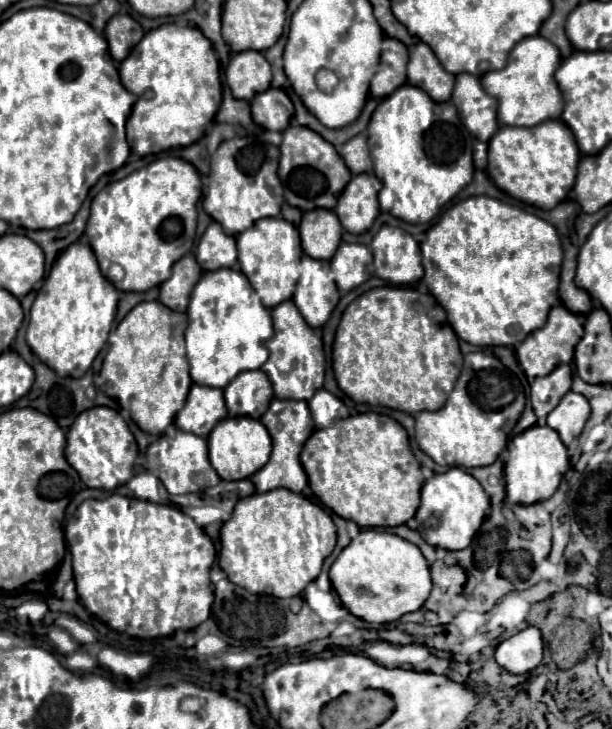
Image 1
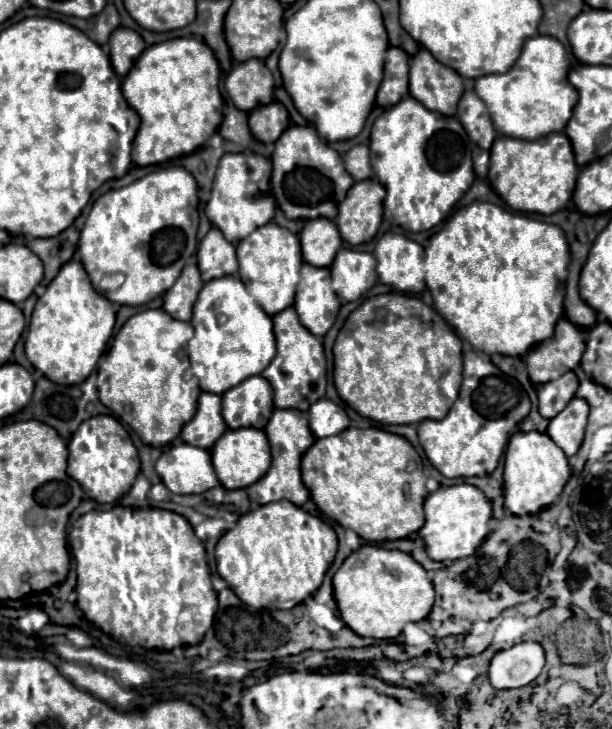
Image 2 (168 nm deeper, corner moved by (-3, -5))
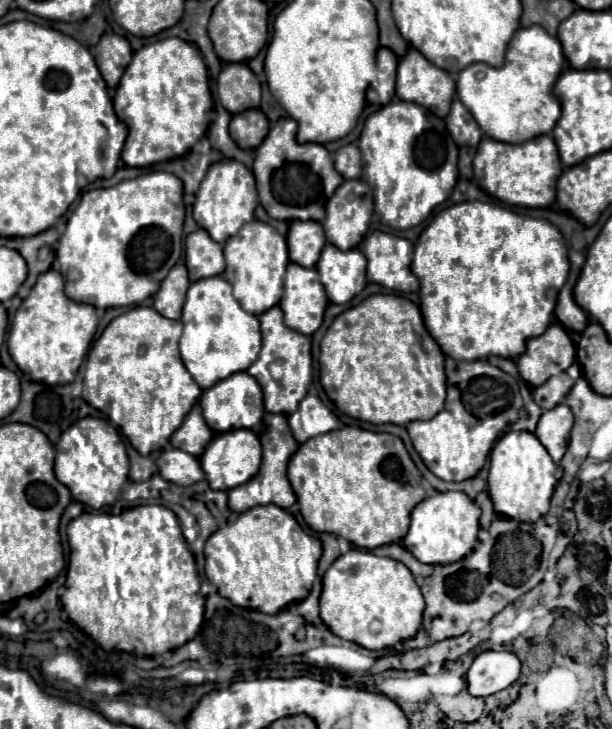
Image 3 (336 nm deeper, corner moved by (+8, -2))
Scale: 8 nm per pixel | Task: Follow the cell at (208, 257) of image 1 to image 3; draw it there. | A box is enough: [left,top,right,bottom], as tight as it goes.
[185,231,225,279]

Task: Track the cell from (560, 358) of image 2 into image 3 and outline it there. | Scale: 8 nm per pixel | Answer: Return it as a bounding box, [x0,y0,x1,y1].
[517,325,575,387]

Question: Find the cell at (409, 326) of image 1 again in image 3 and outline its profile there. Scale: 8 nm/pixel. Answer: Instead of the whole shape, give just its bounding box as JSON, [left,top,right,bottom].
[321,295,445,425]

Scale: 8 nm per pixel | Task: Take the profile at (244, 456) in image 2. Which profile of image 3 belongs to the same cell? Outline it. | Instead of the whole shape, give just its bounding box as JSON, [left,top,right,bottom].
[199,429,261,491]

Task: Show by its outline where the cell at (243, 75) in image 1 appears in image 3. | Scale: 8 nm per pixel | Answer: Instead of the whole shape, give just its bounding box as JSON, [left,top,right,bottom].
[217,63,261,113]

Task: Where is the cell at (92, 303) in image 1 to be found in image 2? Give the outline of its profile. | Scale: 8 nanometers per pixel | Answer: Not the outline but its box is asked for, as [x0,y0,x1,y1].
[26,260,116,384]

